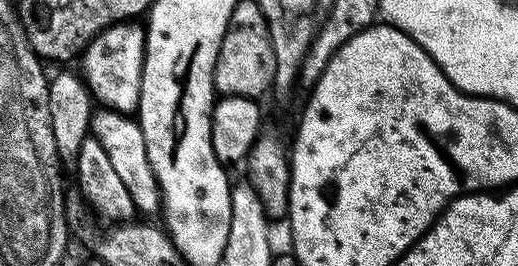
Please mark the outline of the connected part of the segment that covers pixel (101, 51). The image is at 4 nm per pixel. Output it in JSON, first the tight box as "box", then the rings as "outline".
{"box":[80,21,146,113],"outline":[[[120,21],[97,32],[85,43],[80,56],[80,70],[90,92],[119,112],[129,113],[135,107],[135,92],[145,65],[145,32],[146,28],[142,24],[140,27],[137,21]]]}

